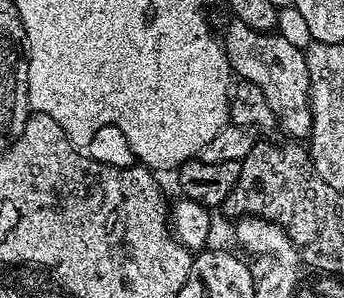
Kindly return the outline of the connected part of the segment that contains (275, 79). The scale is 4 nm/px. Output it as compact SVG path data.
M232 19L231 25L227 28L227 37L222 37L221 43L223 49L227 51L227 61L231 63L232 73L239 80L248 80L253 82L265 94L265 102L269 110L275 115L276 125L281 129L283 127L284 137L290 138L295 142L303 142L311 135L311 83L309 82L309 66L304 49L293 46L288 39L283 38L277 31L258 32L245 22Z

